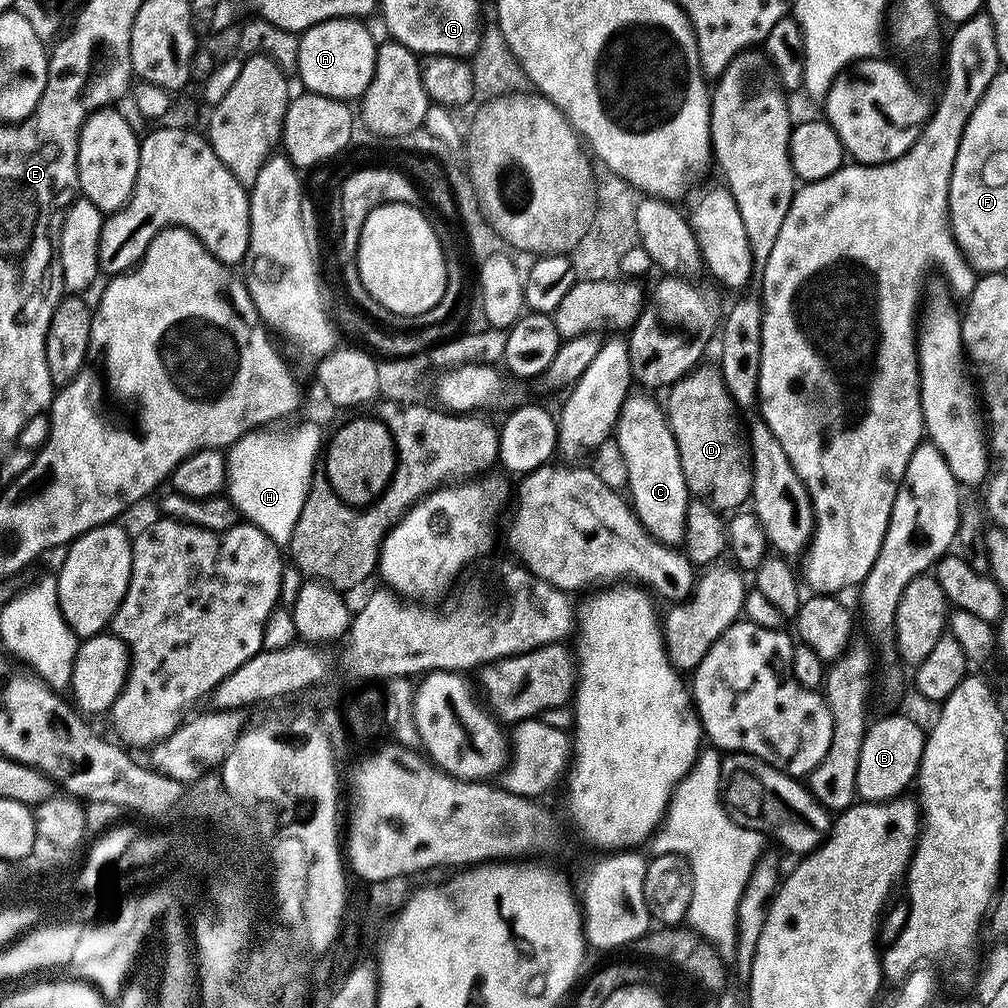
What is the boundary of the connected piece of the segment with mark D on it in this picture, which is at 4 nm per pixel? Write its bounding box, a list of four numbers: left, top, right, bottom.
[665,365,753,511]

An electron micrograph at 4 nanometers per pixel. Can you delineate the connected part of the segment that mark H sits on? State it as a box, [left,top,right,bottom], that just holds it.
[226,424,322,546]

